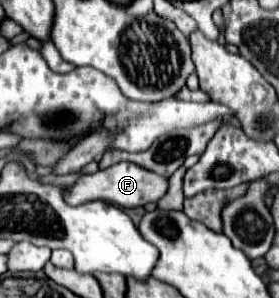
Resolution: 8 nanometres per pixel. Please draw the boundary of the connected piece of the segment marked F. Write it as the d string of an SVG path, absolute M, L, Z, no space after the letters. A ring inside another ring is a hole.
M117 163L109 169L97 171L93 175L83 175L73 185L63 189L63 197L69 205L81 205L87 201L101 199L101 201L107 201L107 203L113 203L113 205L125 207L125 209L143 207L151 201L159 201L165 193L167 193L167 179L161 175L155 175L135 163Z

